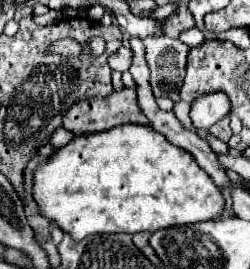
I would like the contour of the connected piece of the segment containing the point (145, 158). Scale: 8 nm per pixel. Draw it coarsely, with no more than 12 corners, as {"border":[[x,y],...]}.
{"border":[[144,125],[34,169],[74,241],[216,219],[218,187]]}

